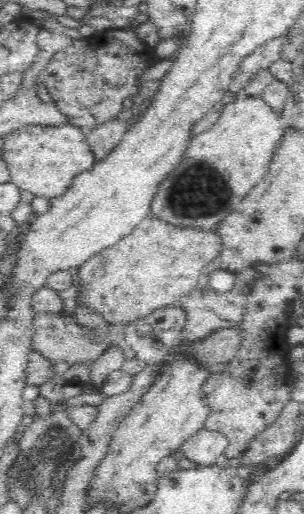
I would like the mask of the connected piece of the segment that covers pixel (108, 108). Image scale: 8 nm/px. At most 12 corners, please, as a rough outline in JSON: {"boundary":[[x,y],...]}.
{"boundary":[[134,29],[73,39],[35,80],[72,126],[115,120],[161,62]]}

